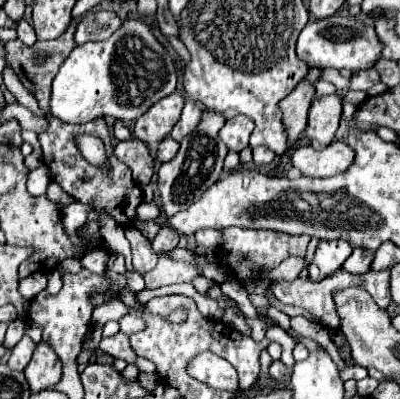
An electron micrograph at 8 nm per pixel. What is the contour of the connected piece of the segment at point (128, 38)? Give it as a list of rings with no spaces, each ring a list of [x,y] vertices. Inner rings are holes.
[[[124,21],[122,27],[106,41],[88,41],[72,49],[72,53],[62,63],[60,71],[52,81],[50,115],[64,123],[88,123],[96,117],[134,121],[142,117],[156,101],[174,93],[176,89],[176,67],[168,51],[156,41],[150,27],[144,21]]]

